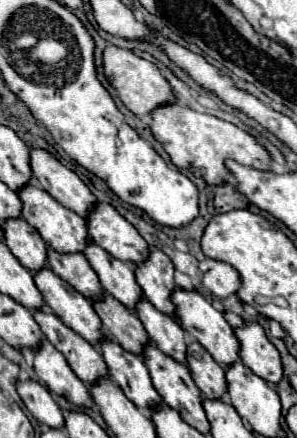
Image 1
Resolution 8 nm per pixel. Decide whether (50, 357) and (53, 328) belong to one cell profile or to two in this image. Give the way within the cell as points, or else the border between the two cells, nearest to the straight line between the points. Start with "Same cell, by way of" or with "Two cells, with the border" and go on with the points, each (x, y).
Two cells, with the border (43, 338), (48, 339), (64, 355), (72, 371), (84, 383), (89, 385)

